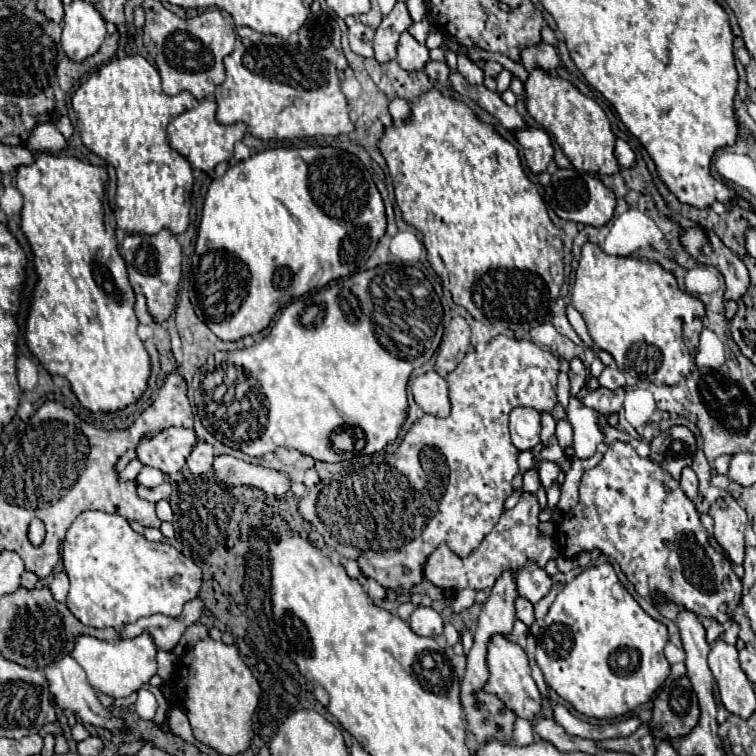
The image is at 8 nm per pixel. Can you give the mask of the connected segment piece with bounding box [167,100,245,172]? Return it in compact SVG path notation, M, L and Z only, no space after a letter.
M205 100L205 102L197 104L193 110L187 110L181 116L177 116L167 126L171 148L177 150L181 156L185 156L193 168L203 170L203 172L205 170L211 172L219 162L229 162L231 156L233 156L235 142L239 142L243 138L243 134L245 134L243 122L229 124L229 126L219 124L215 120L215 110L217 110L215 100Z

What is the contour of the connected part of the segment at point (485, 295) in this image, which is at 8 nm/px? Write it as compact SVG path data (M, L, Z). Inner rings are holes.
M431 90L431 92L423 94L423 98L419 98L419 102L413 102L411 114L413 116L409 122L393 124L391 128L385 130L381 144L379 144L379 150L389 166L393 186L395 186L395 200L397 200L397 206L401 208L403 220L407 224L415 226L423 234L423 244L427 248L429 264L443 278L443 282L447 282L447 288L453 296L453 302L463 306L475 320L481 322L481 318L485 318L485 320L489 320L489 324L503 322L509 330L521 328L523 332L529 332L531 328L543 324L545 320L539 320L539 318L549 316L555 300L559 298L559 290L563 286L563 276L565 276L563 274L563 242L561 242L561 234L559 234L557 226L549 218L547 206L542 197L539 196L537 186L523 172L517 148L513 144L509 144L505 138L501 138L489 124L479 122L469 106L465 106L463 102L457 102L453 98L445 98L437 90Z

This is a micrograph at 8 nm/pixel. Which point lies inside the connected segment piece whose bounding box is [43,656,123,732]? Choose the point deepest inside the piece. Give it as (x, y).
(68, 686)

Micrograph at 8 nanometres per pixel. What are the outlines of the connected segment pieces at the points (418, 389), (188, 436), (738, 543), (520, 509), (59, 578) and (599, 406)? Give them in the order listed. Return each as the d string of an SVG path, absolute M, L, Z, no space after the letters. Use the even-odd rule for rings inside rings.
M435 370L417 376L411 382L411 392L415 402L425 414L447 418L449 416L449 396L447 396L447 382Z
M165 428L159 434L143 436L137 446L137 458L145 464L171 475L185 466L195 432L187 428Z
M725 496L709 508L709 514L715 520L715 530L713 530L715 540L727 552L733 564L741 564L745 558L745 540L743 540L747 524L745 510L737 504L735 498Z
M523 492L517 506L501 514L493 530L481 540L481 544L467 558L459 558L455 552L451 552L447 544L441 544L435 552L431 552L423 566L425 580L429 580L441 590L453 590L453 592L465 588L483 590L483 588L491 588L491 584L503 570L511 570L515 577L523 568L523 562L535 560L539 562L539 566L545 566L549 560L555 560L559 556L559 546L553 536L545 536L539 532L539 512L541 508L537 502L537 494ZM521 540L523 540L523 552L521 546L517 546L517 542L521 544Z
M55 572L53 578L49 580L49 588L53 592L53 598L57 602L65 602L67 592L69 592L69 578L65 572Z
M599 386L597 390L589 390L589 394L583 398L583 404L587 408L597 410L601 416L609 416L623 408L623 394L625 394L623 388L607 390L607 388Z

